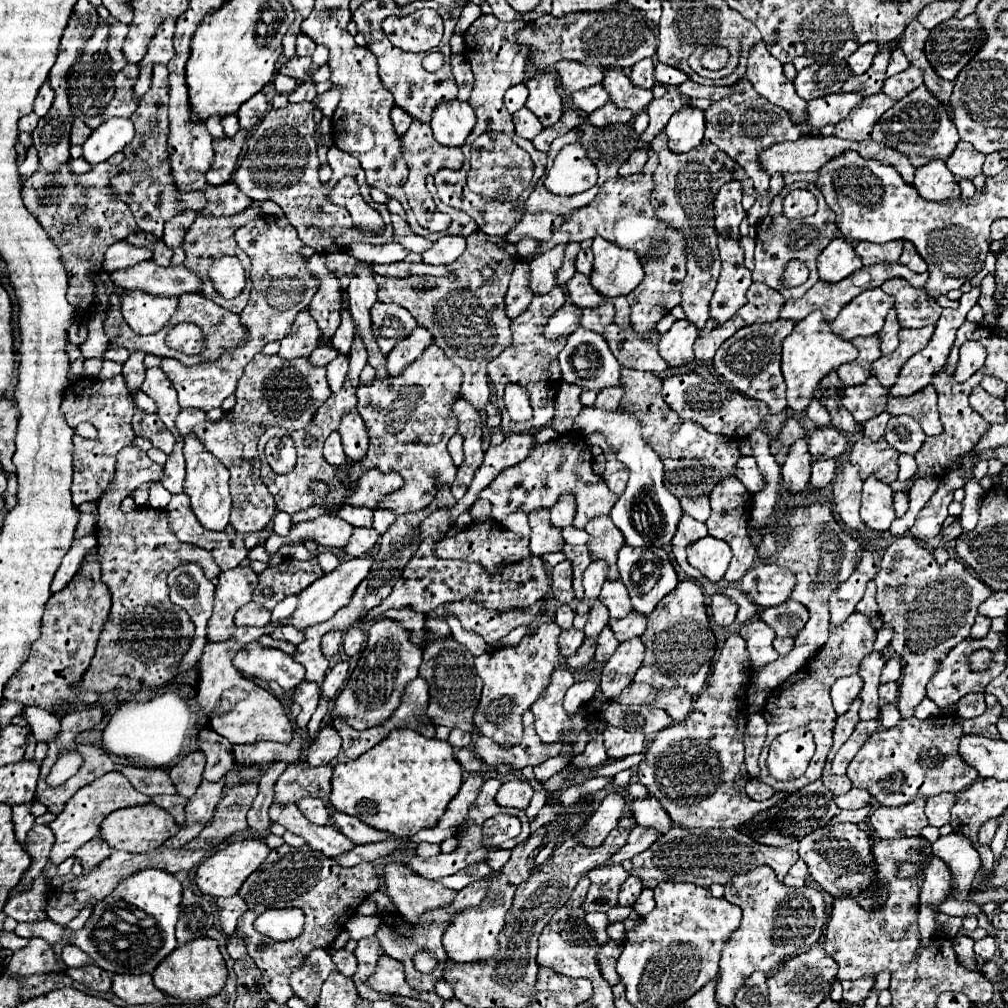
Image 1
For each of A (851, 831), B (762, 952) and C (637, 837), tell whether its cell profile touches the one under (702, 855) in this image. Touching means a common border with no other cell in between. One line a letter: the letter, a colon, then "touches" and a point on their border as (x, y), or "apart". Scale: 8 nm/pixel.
A: touches (798, 850)
B: touches (753, 868)
C: touches (647, 848)

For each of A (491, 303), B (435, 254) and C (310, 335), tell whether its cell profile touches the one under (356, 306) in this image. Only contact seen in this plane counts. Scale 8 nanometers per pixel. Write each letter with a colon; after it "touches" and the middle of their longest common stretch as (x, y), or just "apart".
A: touches (377, 286)
B: apart
C: apart

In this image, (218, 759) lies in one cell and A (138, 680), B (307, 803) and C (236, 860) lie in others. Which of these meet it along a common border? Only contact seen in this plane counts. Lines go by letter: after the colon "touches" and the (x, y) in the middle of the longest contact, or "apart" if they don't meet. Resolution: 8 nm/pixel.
A: apart
B: apart
C: apart

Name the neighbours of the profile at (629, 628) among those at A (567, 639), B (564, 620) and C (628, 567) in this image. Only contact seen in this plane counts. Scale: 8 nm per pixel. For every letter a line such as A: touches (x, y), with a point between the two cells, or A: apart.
A: apart
B: apart
C: touches (639, 613)

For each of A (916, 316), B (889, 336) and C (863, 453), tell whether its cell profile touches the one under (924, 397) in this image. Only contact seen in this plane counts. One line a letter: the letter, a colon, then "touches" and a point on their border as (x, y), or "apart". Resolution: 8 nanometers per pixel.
A: apart
B: apart
C: apart

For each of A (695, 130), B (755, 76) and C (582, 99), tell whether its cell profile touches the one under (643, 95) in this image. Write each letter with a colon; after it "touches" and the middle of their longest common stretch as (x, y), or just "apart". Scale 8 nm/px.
A: apart
B: apart
C: touches (605, 90)

